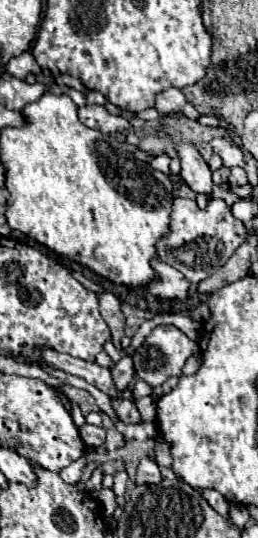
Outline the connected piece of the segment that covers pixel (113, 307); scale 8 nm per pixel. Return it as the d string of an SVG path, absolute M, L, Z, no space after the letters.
M96 293L98 295L98 305L100 305L100 313L104 317L104 321L108 323L110 331L112 331L112 343L122 349L120 345L120 337L124 335L124 315L120 311L120 301L112 295L112 293Z

